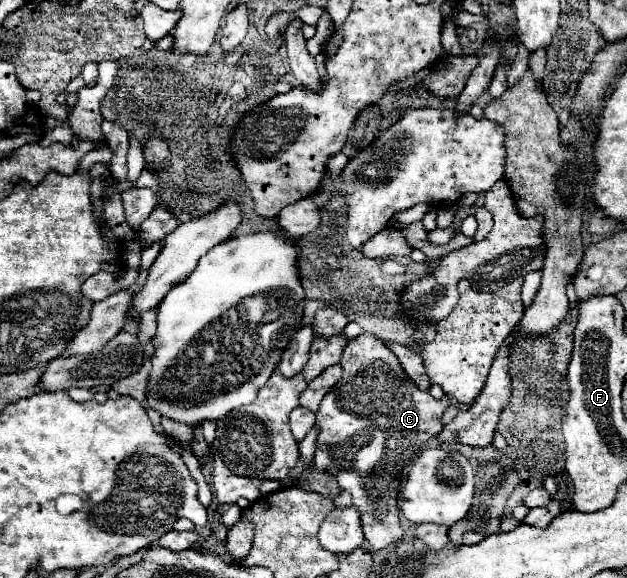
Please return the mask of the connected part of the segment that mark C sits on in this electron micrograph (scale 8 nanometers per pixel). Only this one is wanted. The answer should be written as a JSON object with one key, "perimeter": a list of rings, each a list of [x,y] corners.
{"perimeter":[[[363,333],[351,339],[341,357],[343,377],[333,385],[333,389],[323,397],[321,409],[317,411],[317,425],[321,429],[319,443],[315,451],[315,467],[319,471],[329,471],[337,477],[339,487],[351,491],[353,505],[361,513],[363,533],[367,547],[377,551],[393,541],[403,537],[403,529],[399,525],[397,515],[397,493],[401,485],[401,473],[405,465],[415,459],[417,451],[439,431],[443,429],[441,417],[447,407],[447,397],[437,401],[427,391],[415,387],[415,383],[407,377],[405,369],[401,367],[395,353],[387,347],[383,339],[373,333]]]}

